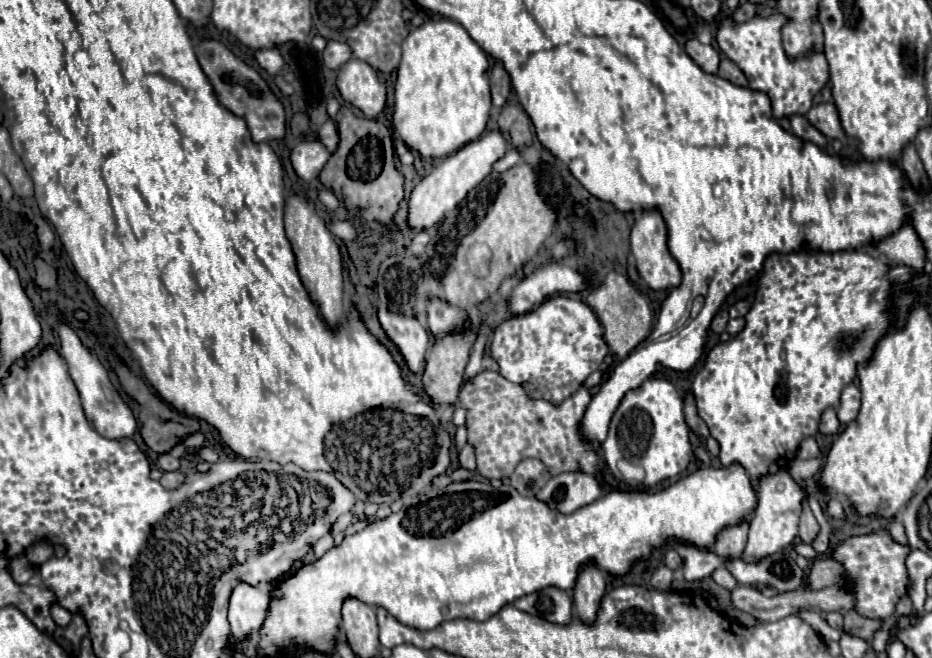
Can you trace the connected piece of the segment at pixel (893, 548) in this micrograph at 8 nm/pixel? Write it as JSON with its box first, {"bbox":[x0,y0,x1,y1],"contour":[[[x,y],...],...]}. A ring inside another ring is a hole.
{"bbox":[830,534,910,620],"contour":[[[864,534],[852,536],[842,542],[830,552],[834,560],[844,564],[846,576],[852,584],[852,594],[856,596],[856,612],[864,618],[874,620],[888,620],[894,614],[898,600],[908,594],[908,570],[906,570],[906,556],[910,554],[908,544],[896,542],[888,534]]]}

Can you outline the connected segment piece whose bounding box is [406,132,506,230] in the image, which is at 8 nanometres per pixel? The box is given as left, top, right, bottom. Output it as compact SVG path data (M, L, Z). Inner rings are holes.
M488 132L482 138L466 144L456 154L444 158L430 174L426 174L408 196L408 216L406 224L412 230L424 230L434 226L444 218L446 212L456 208L456 204L476 186L484 176L492 172L492 164L506 152L506 140L500 132Z

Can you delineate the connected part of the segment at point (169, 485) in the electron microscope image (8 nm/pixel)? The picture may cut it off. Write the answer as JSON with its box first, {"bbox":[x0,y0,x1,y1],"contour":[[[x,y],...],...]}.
{"bbox":[160,472,184,490],"contour":[[[166,472],[166,474],[160,478],[160,484],[162,484],[166,490],[174,490],[174,488],[178,488],[182,482],[184,482],[184,474],[182,474],[182,472]]]}

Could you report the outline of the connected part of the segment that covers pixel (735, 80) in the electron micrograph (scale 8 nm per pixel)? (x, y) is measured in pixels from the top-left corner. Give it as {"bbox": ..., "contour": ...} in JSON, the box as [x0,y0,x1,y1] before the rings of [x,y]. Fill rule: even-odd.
{"bbox":[718,58,748,86],"contour":[[[724,58],[724,60],[720,62],[718,76],[724,78],[724,80],[728,80],[728,82],[732,82],[732,84],[736,84],[736,86],[748,86],[748,80],[746,80],[746,76],[742,74],[742,70],[740,70],[732,60],[728,60],[728,58]]]}

